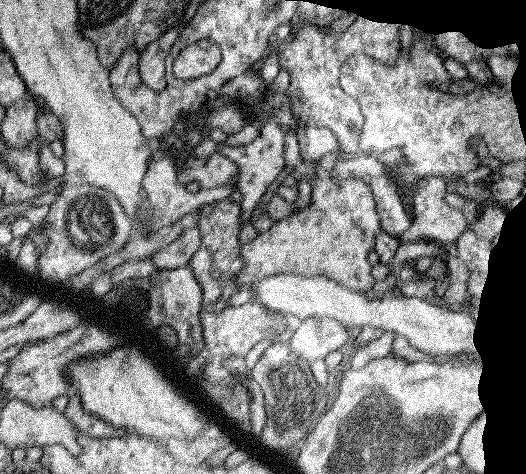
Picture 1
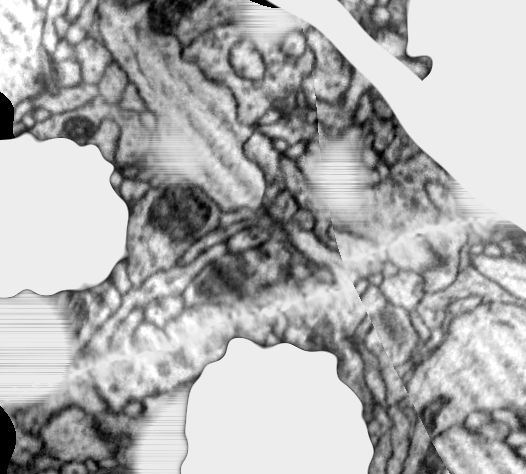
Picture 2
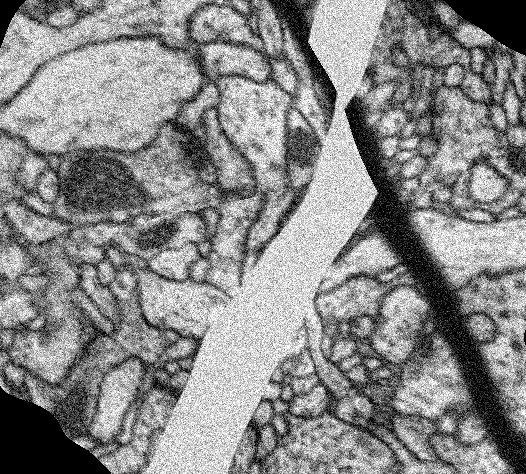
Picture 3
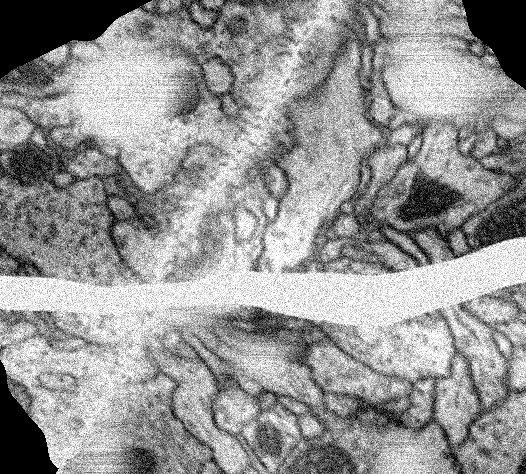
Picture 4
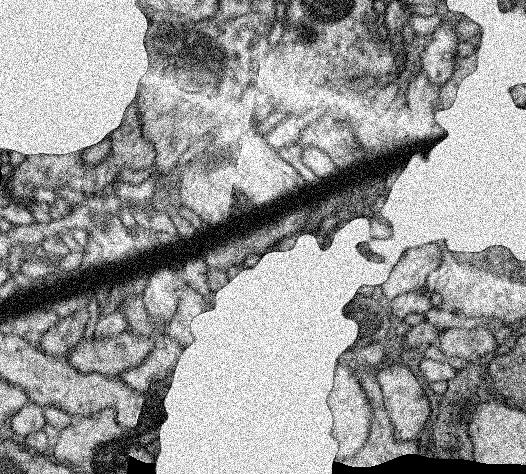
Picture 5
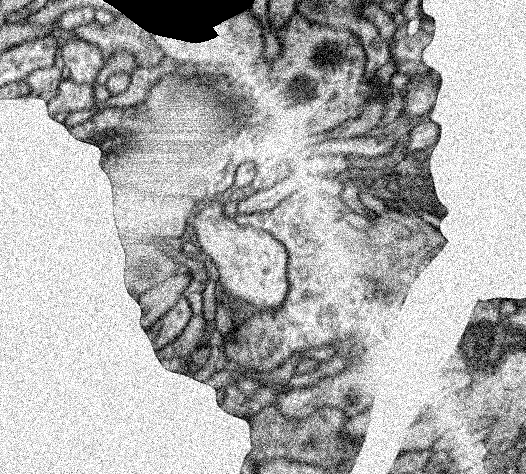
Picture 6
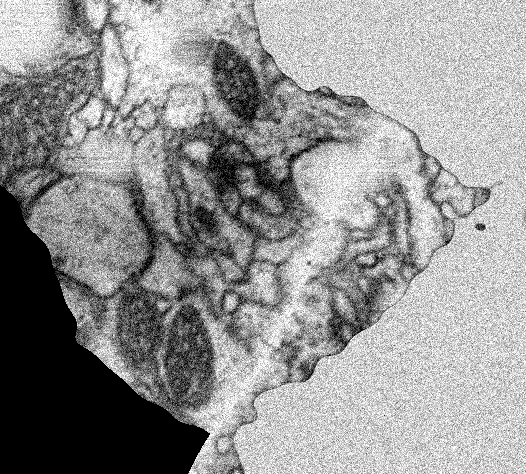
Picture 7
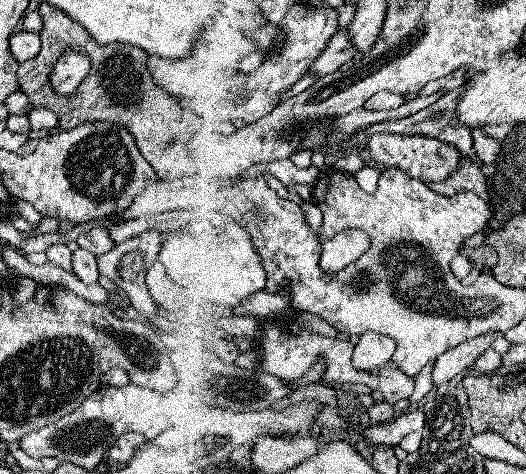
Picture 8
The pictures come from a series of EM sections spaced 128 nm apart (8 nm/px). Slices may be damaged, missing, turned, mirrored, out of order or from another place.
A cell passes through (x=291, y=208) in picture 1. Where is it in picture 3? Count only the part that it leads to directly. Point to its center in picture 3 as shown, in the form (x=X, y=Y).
(x=344, y=347)

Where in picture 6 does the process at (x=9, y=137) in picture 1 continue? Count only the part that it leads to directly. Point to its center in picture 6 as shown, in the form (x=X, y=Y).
(x=85, y=60)

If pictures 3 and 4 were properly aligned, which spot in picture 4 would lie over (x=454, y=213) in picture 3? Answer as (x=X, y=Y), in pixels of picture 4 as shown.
(x=370, y=110)

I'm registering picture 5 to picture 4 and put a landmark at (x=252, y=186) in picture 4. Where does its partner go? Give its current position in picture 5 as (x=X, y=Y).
(x=298, y=119)

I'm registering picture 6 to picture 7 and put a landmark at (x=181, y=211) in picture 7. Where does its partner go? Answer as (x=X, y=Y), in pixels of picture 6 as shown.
(x=310, y=432)

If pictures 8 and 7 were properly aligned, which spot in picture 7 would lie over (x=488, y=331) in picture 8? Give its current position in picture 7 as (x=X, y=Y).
(x=127, y=4)

